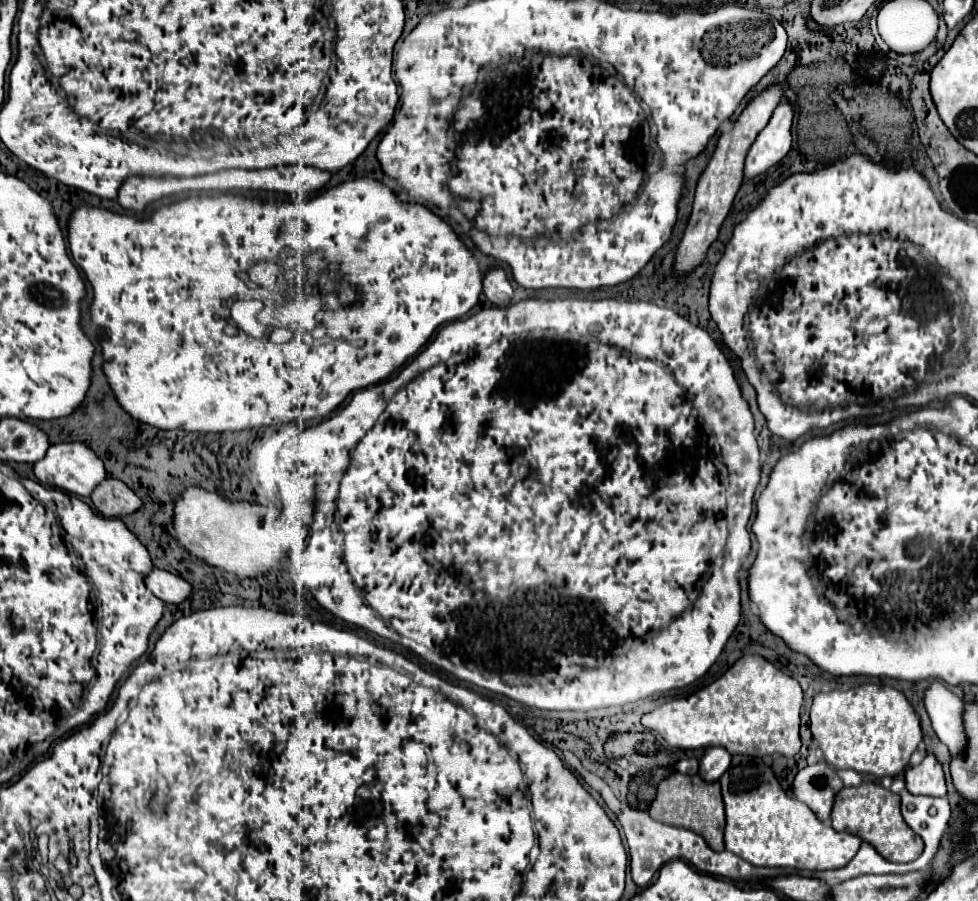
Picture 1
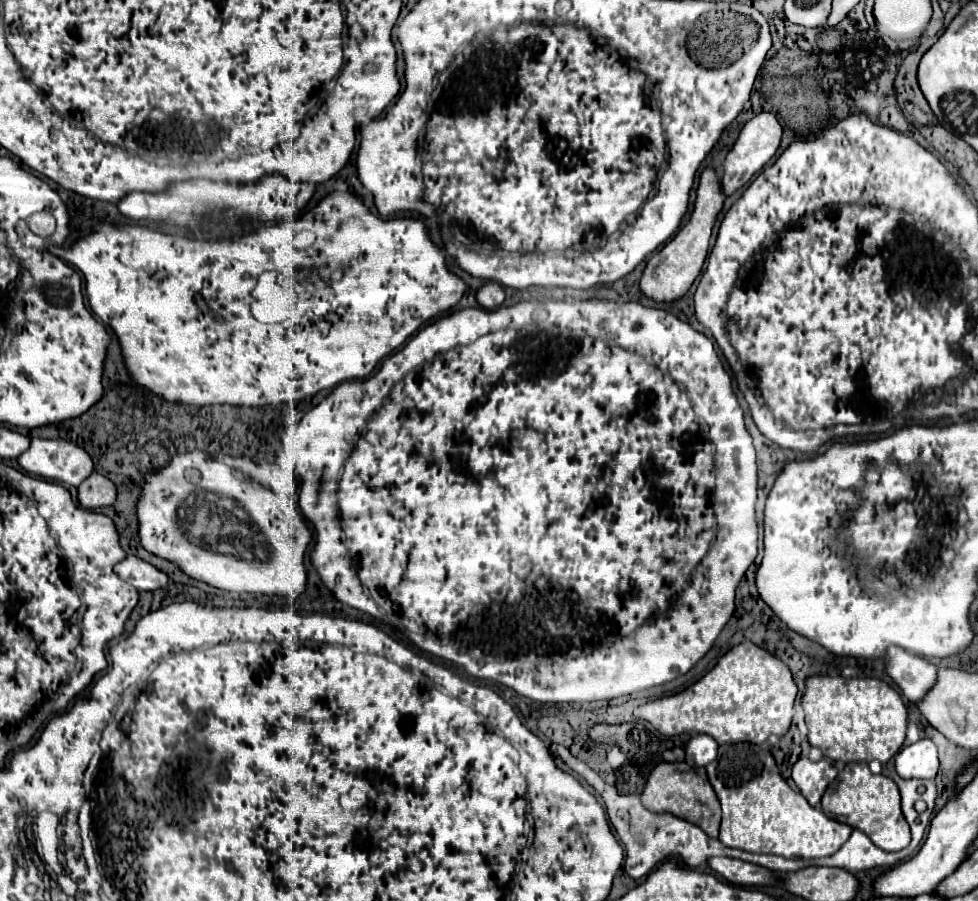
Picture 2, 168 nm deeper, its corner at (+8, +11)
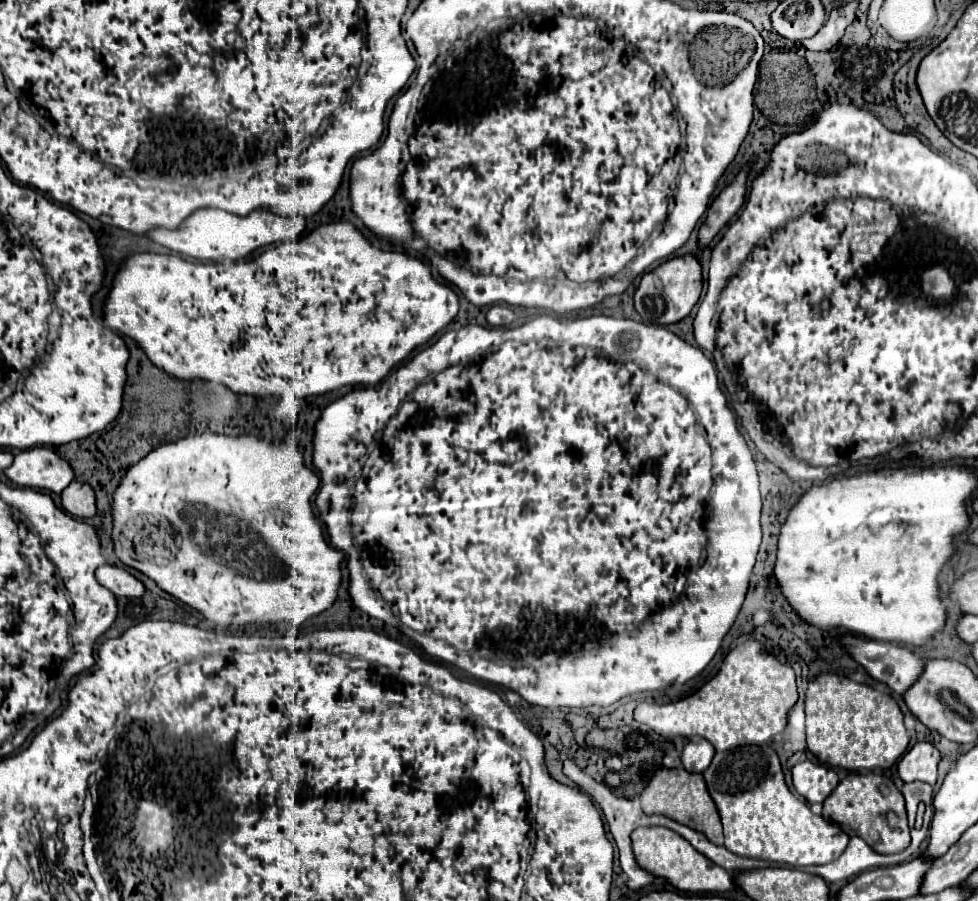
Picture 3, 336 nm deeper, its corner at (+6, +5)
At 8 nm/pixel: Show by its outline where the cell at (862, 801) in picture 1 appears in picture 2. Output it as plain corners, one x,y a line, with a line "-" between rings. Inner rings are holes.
846,764
840,778
828,786
822,798
822,812
842,824
862,830
878,848
886,852
896,852
906,848
910,842
908,822
900,810
900,794
894,780
884,774
872,774
868,764

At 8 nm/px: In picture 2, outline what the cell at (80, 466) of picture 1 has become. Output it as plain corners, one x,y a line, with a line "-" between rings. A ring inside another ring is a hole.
32,438
30,448
18,456
18,464
32,476
58,480
68,486
80,486
94,472
90,456
66,440

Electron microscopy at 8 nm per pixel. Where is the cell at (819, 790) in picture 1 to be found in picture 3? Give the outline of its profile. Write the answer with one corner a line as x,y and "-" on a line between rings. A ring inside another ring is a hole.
810,760
796,764
792,768
792,776
796,792
802,794
810,804
824,802
840,782
836,770
824,764
814,764

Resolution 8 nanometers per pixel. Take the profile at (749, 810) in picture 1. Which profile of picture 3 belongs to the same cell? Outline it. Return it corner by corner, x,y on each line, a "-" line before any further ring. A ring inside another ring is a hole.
768,744
718,752
704,778
724,824
724,846
738,856
788,866
826,864
834,862
850,842
842,828
814,814
806,802
790,792
780,760

